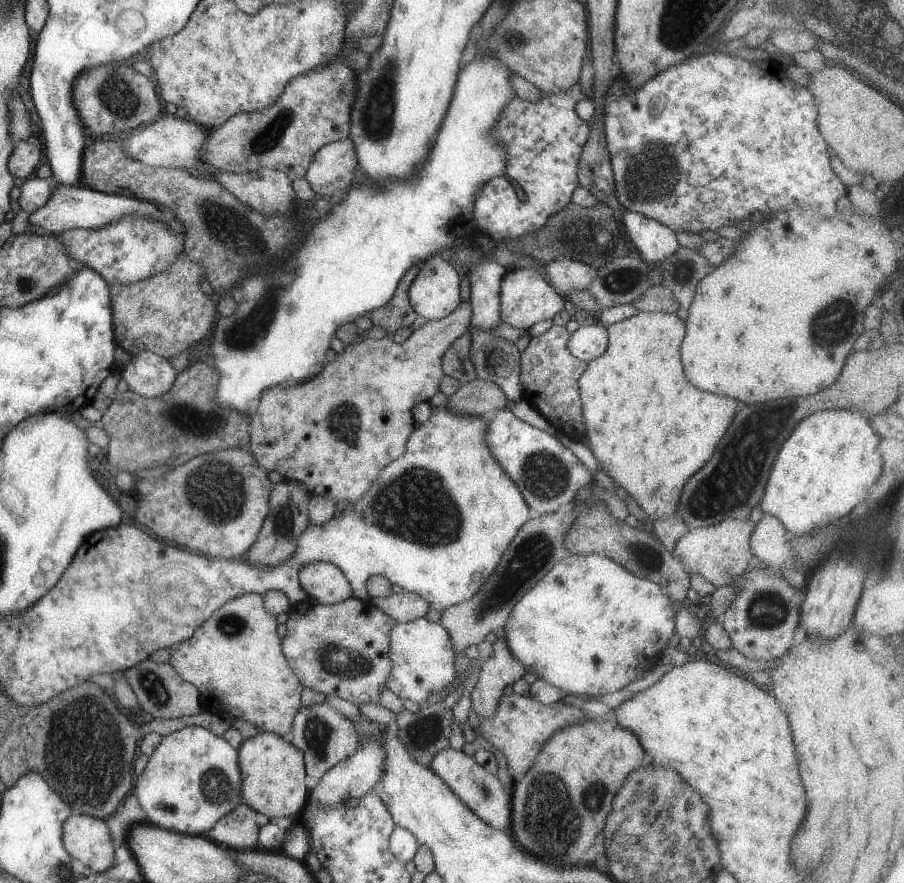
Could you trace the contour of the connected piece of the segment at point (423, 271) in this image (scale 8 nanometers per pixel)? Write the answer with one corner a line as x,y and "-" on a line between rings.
436,253
423,262
409,288
410,302
420,321
437,321
456,310
461,303
460,280
458,272
444,254

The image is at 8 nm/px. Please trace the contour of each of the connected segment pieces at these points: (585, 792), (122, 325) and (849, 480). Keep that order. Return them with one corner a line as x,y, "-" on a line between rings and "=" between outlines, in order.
588,716
583,723
556,731
545,742
534,764
514,783
510,832
514,830
514,838
522,844
524,850
548,864
574,866
594,862
600,852
605,852
603,828
612,810
614,797
627,776
642,767
644,753
640,739
611,716
606,722
600,723
594,720
594,716
=
182,252
163,273
131,285
110,285
117,346
132,356
150,351
168,359
202,340
219,317
216,297
207,296
200,287
203,276
202,267
=
856,409
821,410
803,418
782,445
772,465
760,502
764,514
778,517
788,532
796,536
811,533
811,530
848,515
857,504
868,498
870,488
876,485
882,474
882,456
876,452
880,438
870,418

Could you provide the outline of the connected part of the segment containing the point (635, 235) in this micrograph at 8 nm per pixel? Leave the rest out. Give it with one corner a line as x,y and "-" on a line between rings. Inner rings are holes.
627,210
622,222
641,257
652,266
660,264
681,247
676,233
654,219

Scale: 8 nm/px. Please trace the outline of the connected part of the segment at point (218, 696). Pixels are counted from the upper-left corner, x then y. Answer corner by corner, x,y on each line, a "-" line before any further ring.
248,593
226,602
214,611
210,618
199,626
194,634
172,645
169,663
180,676
194,684
200,693
200,707
222,718
239,719
251,722
260,732
279,734
288,738
296,713
301,709
303,684
289,667
282,652
282,639
278,638
276,617
264,606
264,597
258,593

